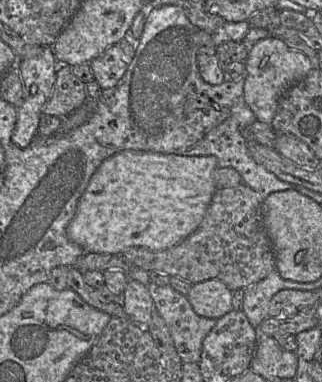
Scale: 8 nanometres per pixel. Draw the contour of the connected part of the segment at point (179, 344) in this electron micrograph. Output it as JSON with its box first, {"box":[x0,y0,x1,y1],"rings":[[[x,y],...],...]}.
{"box":[147,282,215,363],"rings":[[[150,282],[147,289],[153,299],[154,309],[166,322],[182,363],[199,363],[204,338],[215,326],[215,319],[197,315],[187,296],[174,290],[170,285],[158,286]]]}

